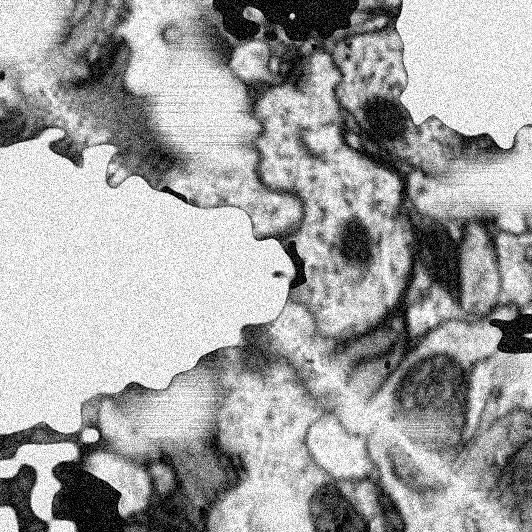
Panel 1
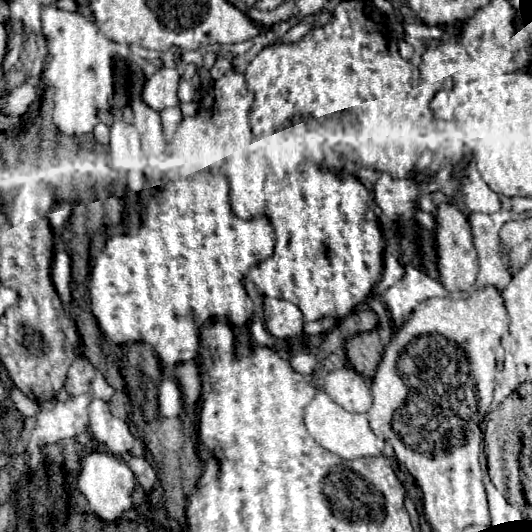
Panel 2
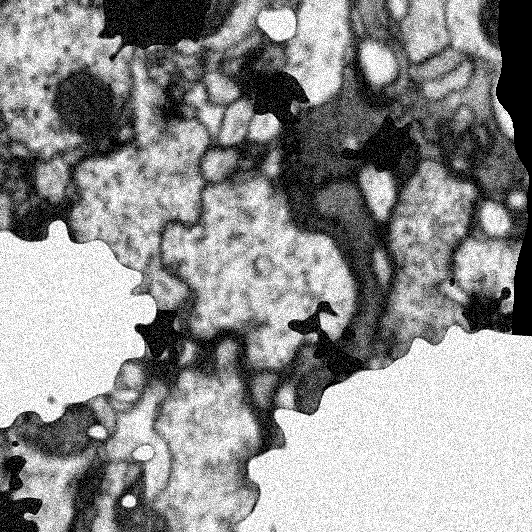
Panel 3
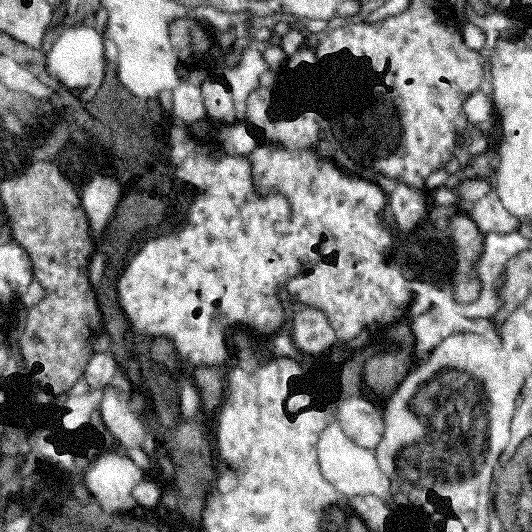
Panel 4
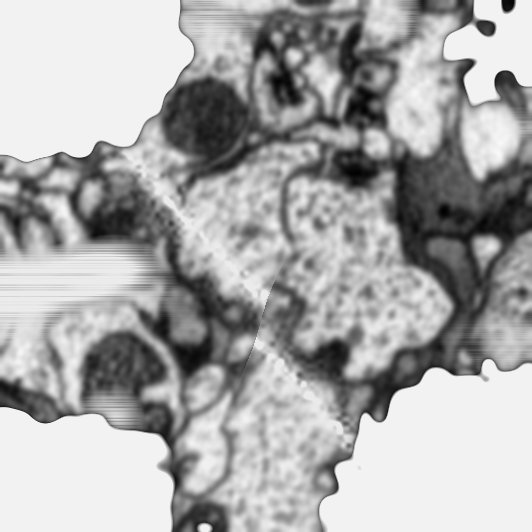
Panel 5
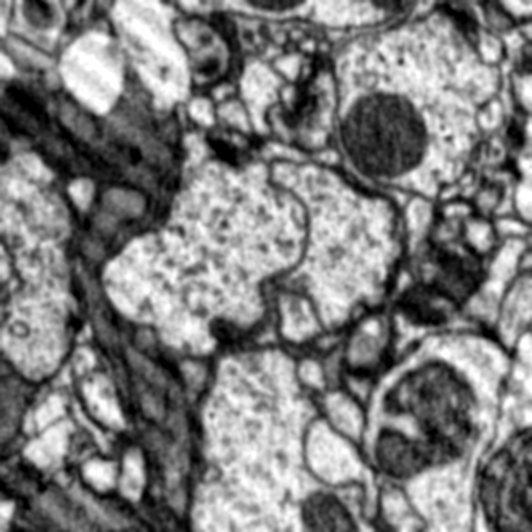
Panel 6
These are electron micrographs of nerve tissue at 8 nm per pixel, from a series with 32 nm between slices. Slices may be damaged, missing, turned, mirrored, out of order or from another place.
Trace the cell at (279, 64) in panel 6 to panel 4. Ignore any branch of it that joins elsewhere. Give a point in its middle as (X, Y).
(274, 57)

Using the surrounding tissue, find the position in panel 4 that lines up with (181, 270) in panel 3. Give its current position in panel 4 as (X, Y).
(295, 264)

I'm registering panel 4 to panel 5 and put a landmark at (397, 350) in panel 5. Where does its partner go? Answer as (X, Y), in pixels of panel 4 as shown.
(173, 334)

